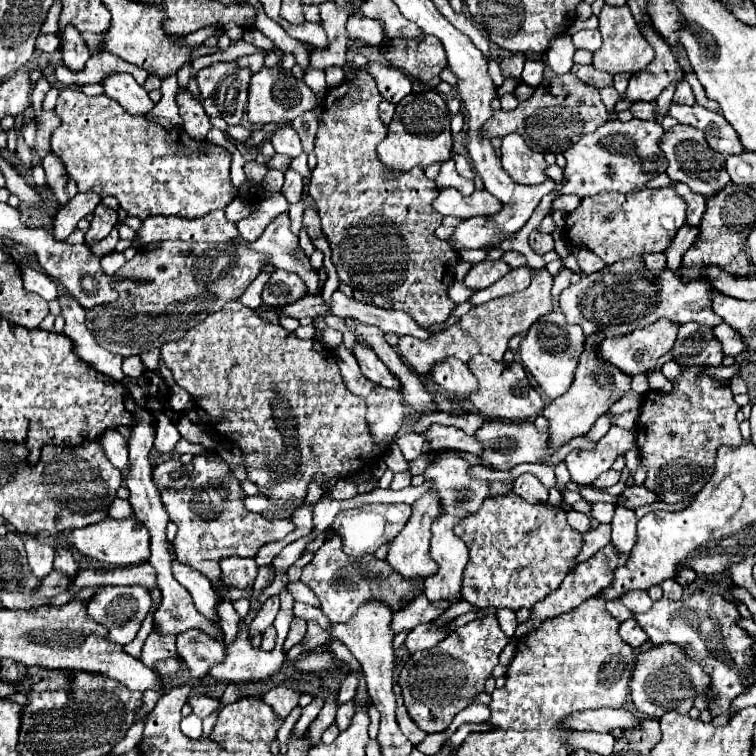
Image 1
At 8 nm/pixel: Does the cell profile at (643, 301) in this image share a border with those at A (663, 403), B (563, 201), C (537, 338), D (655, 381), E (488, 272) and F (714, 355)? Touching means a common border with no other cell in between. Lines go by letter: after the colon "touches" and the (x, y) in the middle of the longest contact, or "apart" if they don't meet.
A: apart
B: apart
C: touches (571, 323)
D: apart
E: apart
F: touches (697, 323)

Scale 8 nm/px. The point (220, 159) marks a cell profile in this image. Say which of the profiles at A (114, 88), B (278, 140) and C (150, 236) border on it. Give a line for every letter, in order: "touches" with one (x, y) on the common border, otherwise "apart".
A: touches (122, 106)
B: apart
C: touches (182, 216)

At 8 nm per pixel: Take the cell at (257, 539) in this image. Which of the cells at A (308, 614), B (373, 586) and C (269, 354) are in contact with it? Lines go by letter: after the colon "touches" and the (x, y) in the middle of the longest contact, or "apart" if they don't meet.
A: apart
B: apart
C: touches (275, 519)

